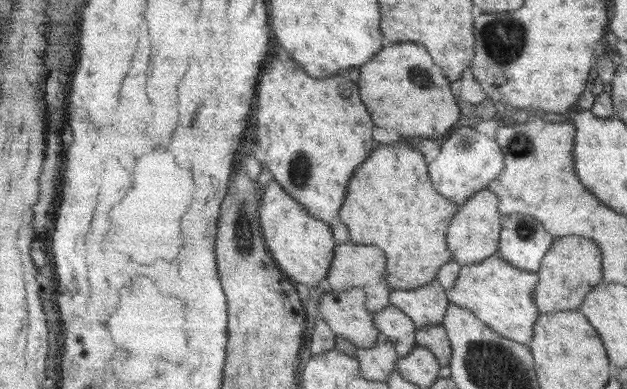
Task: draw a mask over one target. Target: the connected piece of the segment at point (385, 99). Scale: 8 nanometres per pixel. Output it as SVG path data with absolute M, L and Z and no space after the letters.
M391 43L385 47L385 53L379 53L365 67L361 67L361 74L363 79L358 84L361 85L362 97L373 113L373 119L379 127L397 129L403 133L401 137L404 139L413 142L420 139L442 141L461 121L461 107L459 99L453 95L451 81L423 44Z

